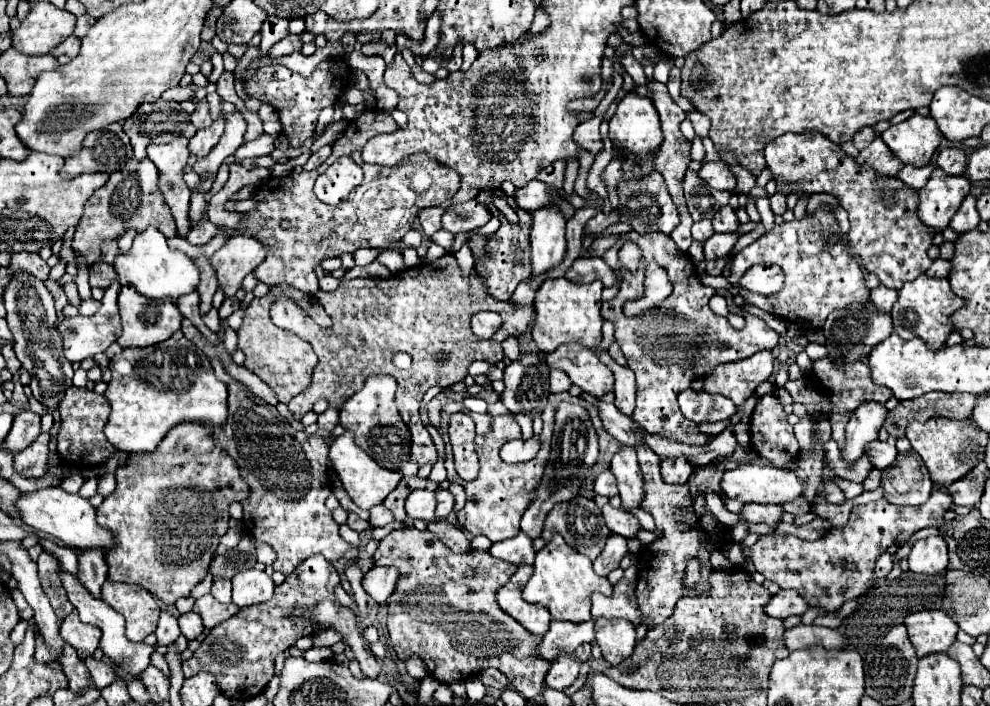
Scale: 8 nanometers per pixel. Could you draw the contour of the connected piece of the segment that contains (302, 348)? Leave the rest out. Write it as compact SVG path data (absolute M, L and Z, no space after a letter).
M286 285L272 287L266 297L260 297L260 299L254 297L252 303L248 305L246 315L244 315L244 323L236 331L238 333L238 349L246 355L244 367L248 371L252 371L254 375L258 375L278 395L278 401L288 403L294 395L302 393L308 387L312 371L314 371L314 367L318 363L318 357L316 357L316 353L314 353L314 349L312 349L312 345L308 341L304 341L296 333L280 329L280 327L276 327L272 323L270 307L276 301L276 297L280 297L280 295L286 295L292 301L296 301L296 305L300 309L304 309L306 315L312 317L320 327L326 327L326 329L332 327L332 319L326 315L324 307L318 303L318 299L314 295L306 295L306 293L296 291L294 287L286 287Z

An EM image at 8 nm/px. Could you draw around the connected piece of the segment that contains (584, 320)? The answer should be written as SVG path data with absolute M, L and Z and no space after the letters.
M566 277L558 279L546 279L534 299L536 307L536 321L532 327L532 339L538 345L540 351L550 353L562 343L576 341L588 349L596 349L602 341L602 313L600 313L600 293L604 285L600 281L588 283L588 285L578 285L570 283Z

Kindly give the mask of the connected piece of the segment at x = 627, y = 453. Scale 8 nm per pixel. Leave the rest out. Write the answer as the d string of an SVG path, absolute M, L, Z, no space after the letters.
M622 445L620 451L614 453L610 461L610 471L618 481L622 507L624 509L638 507L638 499L642 497L642 471L638 467L634 447Z

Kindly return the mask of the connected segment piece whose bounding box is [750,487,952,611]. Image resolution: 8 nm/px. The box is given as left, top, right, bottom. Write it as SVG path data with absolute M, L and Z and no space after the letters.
M946 487L934 489L930 499L918 507L894 505L882 497L874 503L856 505L844 527L834 527L818 541L802 541L792 535L764 535L752 547L750 559L758 573L778 583L782 589L796 589L810 605L834 611L840 609L846 599L862 595L862 591L872 585L874 561L890 545L900 545L918 529L940 527L950 501L952 497Z

